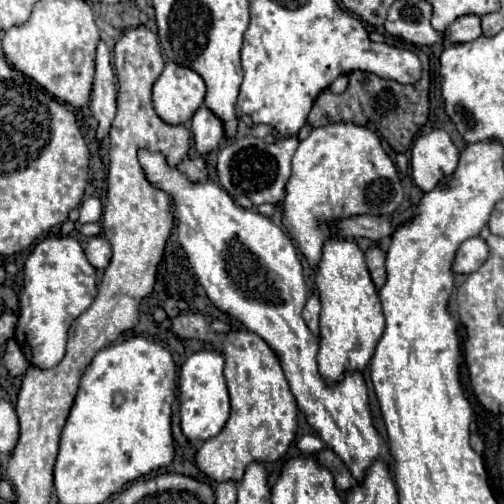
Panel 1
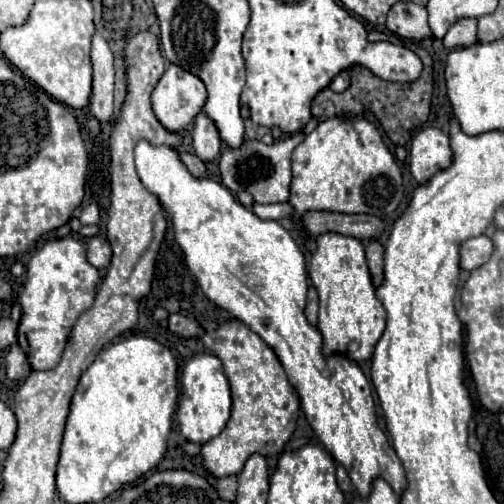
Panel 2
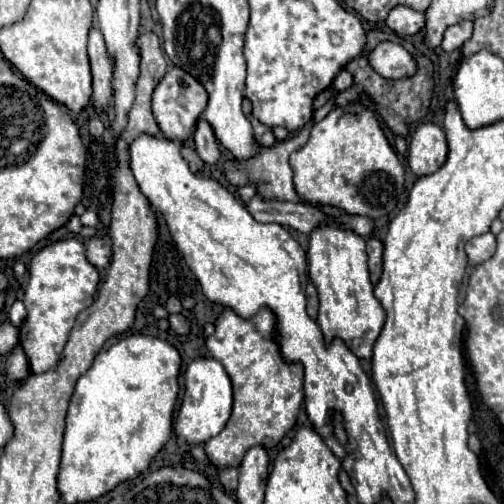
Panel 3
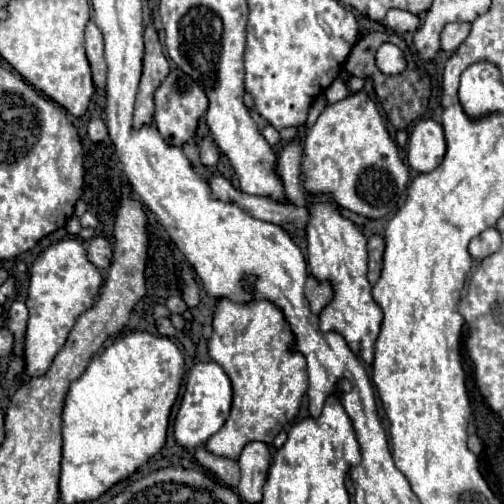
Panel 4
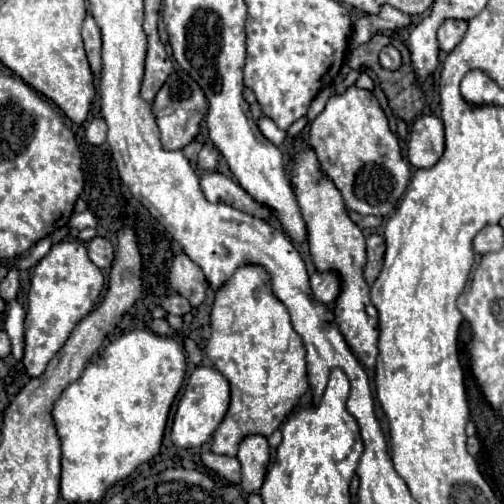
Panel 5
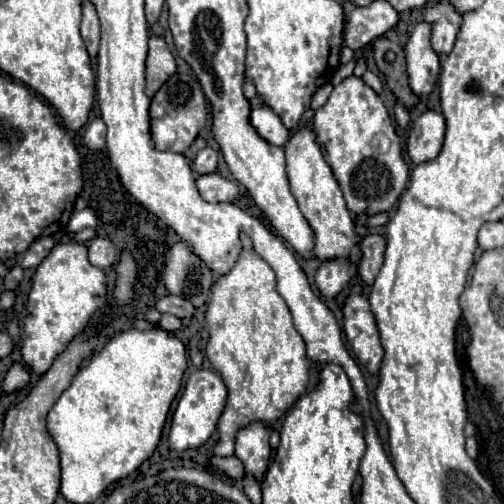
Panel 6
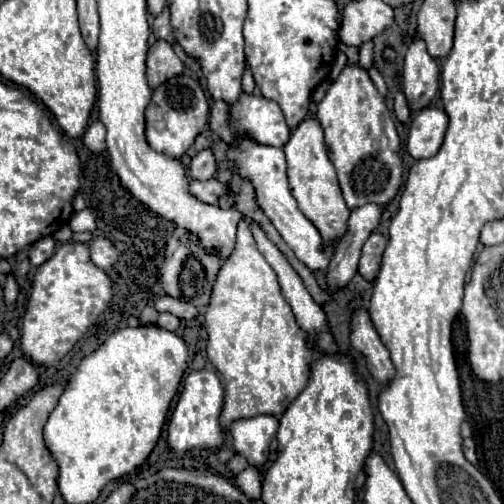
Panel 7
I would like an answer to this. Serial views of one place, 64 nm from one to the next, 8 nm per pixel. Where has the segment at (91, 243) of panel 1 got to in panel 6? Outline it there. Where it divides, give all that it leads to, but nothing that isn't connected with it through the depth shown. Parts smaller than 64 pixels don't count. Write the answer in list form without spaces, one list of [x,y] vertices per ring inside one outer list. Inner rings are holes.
[[[94,238],[88,242],[88,256],[94,266],[104,270],[116,262],[118,252],[108,238]]]

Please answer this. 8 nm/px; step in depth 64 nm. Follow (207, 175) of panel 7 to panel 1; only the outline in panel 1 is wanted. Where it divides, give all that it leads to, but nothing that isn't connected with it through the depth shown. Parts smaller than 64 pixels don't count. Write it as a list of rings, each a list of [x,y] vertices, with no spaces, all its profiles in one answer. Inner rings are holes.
[[[200,108],[194,118],[192,118],[192,136],[194,136],[194,146],[198,154],[208,154],[216,150],[224,138],[224,126],[208,108]]]

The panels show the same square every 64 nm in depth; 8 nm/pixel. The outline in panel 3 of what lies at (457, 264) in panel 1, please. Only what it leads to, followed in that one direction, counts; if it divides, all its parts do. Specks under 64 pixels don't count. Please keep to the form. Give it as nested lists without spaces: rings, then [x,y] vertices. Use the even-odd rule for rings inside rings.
[[[486,232],[482,236],[472,238],[466,244],[466,254],[468,254],[468,262],[470,266],[478,266],[484,260],[488,260],[492,254],[496,252],[496,236],[492,232]]]

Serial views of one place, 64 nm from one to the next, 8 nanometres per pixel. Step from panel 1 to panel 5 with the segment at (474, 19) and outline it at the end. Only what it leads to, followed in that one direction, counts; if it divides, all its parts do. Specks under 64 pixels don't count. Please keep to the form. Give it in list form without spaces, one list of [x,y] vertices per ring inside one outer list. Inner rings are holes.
[[[444,20],[444,24],[438,28],[438,46],[444,52],[450,52],[464,36],[466,22],[464,20]]]

